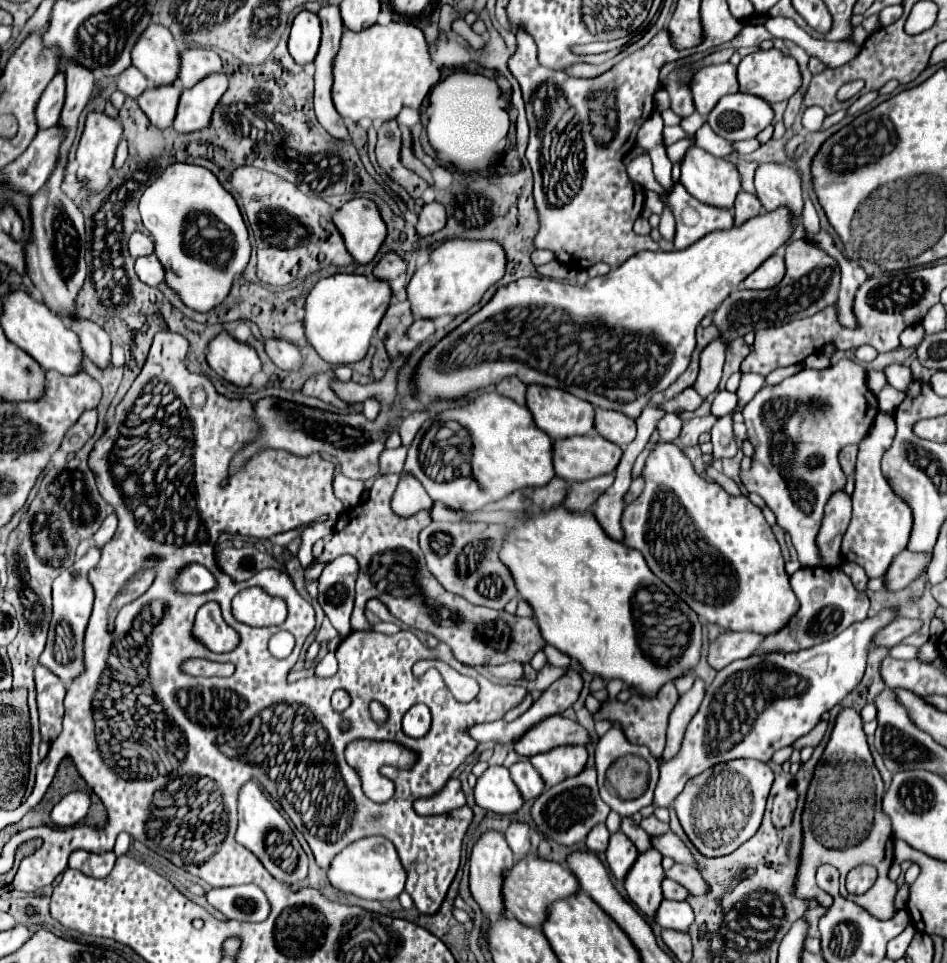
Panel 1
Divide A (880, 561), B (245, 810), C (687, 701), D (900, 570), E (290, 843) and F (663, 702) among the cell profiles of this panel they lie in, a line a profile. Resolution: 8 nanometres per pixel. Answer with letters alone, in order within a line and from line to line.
A
B E
C
D
F

